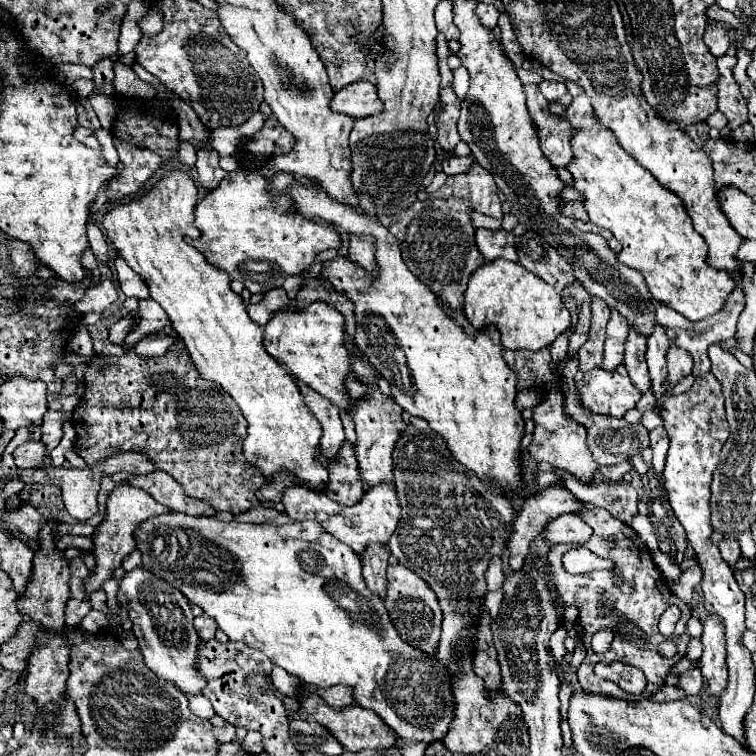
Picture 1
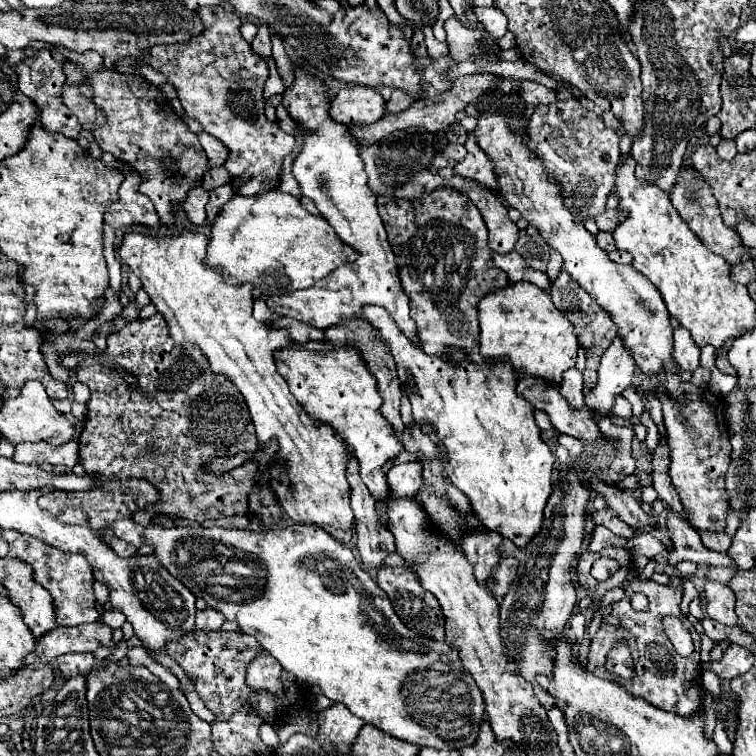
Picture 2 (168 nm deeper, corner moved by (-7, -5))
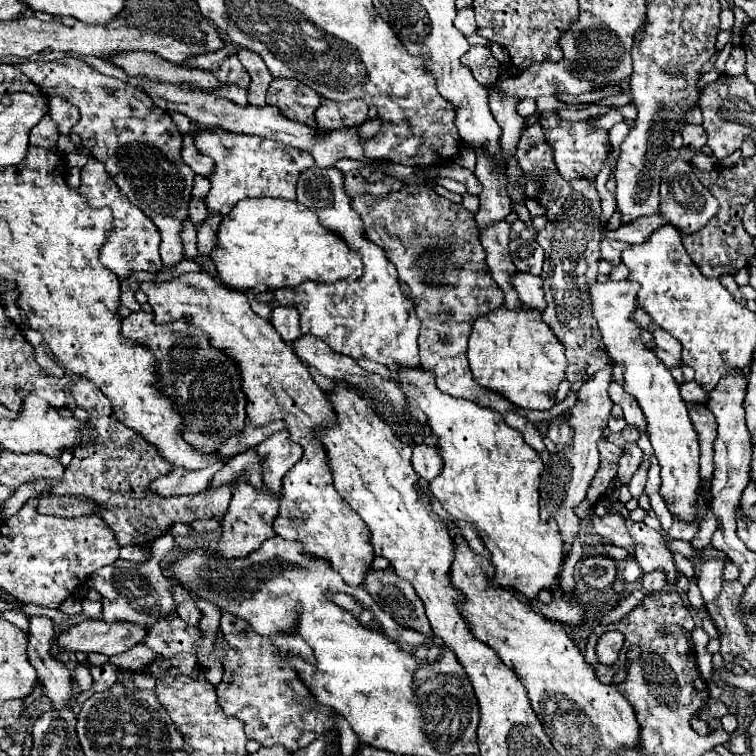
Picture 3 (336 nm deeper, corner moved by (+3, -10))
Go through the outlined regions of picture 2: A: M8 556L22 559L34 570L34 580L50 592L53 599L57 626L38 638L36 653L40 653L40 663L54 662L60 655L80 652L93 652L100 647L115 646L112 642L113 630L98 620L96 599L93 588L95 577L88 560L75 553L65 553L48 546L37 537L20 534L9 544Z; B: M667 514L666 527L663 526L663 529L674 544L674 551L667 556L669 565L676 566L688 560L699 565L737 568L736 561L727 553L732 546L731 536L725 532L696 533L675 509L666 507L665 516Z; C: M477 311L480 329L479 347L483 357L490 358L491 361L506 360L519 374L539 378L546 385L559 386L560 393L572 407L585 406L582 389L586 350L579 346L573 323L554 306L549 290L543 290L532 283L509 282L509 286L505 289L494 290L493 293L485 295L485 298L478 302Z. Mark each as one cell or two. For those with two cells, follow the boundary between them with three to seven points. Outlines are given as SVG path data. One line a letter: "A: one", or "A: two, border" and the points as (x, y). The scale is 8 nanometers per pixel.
A: two, border (97, 620), (72, 626), (57, 626)
B: two, border (700, 534), (699, 536), (705, 546), (719, 552), (726, 552)
C: two, border (579, 346), (576, 351), (574, 365), (562, 375), (559, 386)

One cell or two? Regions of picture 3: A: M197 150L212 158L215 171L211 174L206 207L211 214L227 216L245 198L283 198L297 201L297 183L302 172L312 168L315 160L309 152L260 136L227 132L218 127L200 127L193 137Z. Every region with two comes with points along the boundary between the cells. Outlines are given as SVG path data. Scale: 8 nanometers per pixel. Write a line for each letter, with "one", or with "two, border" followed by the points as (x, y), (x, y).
A: one

